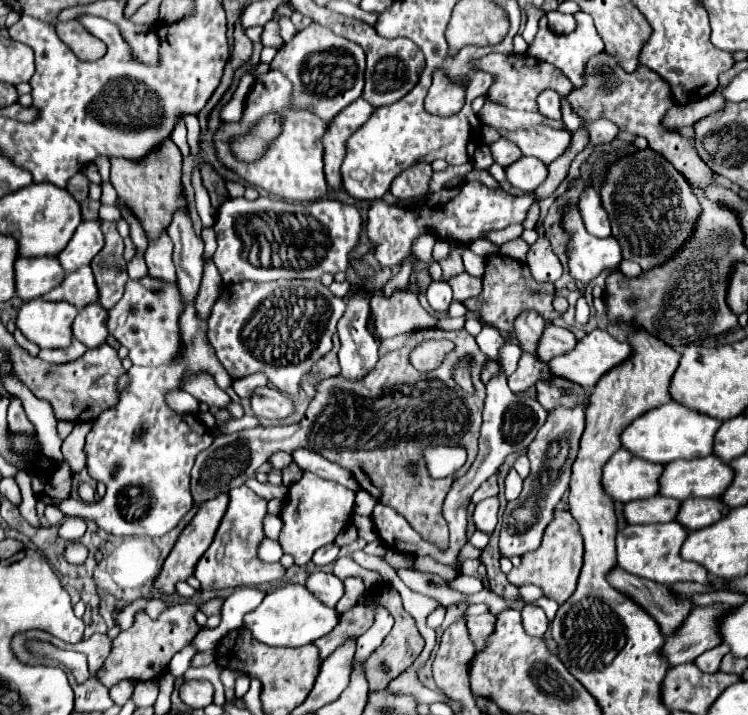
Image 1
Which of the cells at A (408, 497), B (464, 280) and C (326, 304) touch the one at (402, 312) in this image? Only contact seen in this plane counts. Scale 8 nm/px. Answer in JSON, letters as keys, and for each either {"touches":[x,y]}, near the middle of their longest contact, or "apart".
{"A":{"touches":[424,328]},"B":"apart","C":"apart"}

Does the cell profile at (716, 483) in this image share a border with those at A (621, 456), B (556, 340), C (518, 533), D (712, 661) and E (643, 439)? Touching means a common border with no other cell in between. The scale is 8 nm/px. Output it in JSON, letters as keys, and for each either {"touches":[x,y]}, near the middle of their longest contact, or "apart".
{"A":{"touches":[659,478]},"B":"apart","C":"apart","D":"apart","E":{"touches":[687,459]}}

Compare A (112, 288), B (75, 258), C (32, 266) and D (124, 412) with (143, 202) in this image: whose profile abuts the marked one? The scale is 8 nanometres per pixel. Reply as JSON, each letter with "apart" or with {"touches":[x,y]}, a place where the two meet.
{"A":"apart","B":"apart","C":"apart","D":{"touches":[173,214]}}

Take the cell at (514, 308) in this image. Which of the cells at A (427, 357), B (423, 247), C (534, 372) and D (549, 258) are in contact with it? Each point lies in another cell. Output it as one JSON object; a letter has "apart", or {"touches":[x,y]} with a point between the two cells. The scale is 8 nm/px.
{"A":"apart","B":"apart","C":"apart","D":{"touches":[536,279]}}

